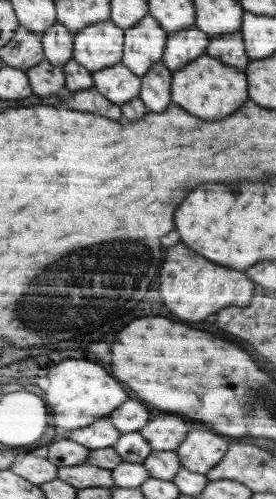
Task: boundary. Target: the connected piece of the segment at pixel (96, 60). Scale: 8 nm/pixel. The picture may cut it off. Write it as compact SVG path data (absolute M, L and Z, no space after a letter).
M106 19L74 33L72 57L88 71L102 71L122 62L125 42L126 31Z

